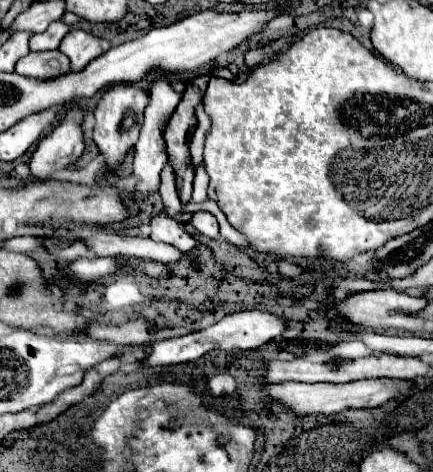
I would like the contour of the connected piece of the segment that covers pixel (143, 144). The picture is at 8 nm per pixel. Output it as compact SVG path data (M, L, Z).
M156 81L156 83L152 83L150 103L148 103L148 107L144 111L144 123L142 123L142 129L140 129L140 139L134 145L134 167L132 167L132 175L138 179L134 191L140 197L154 195L160 189L160 171L162 171L162 167L168 161L166 141L164 141L164 129L166 129L166 123L168 123L170 115L176 109L178 101L180 101L180 93L176 93L168 81Z

